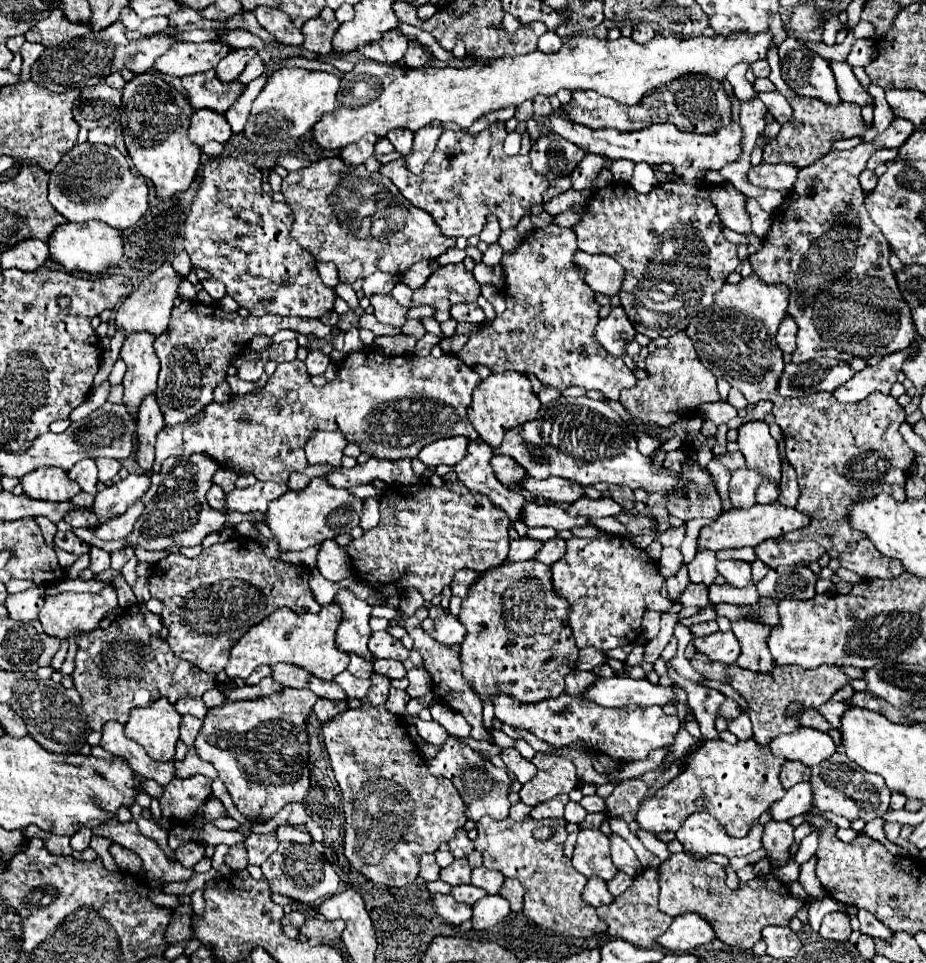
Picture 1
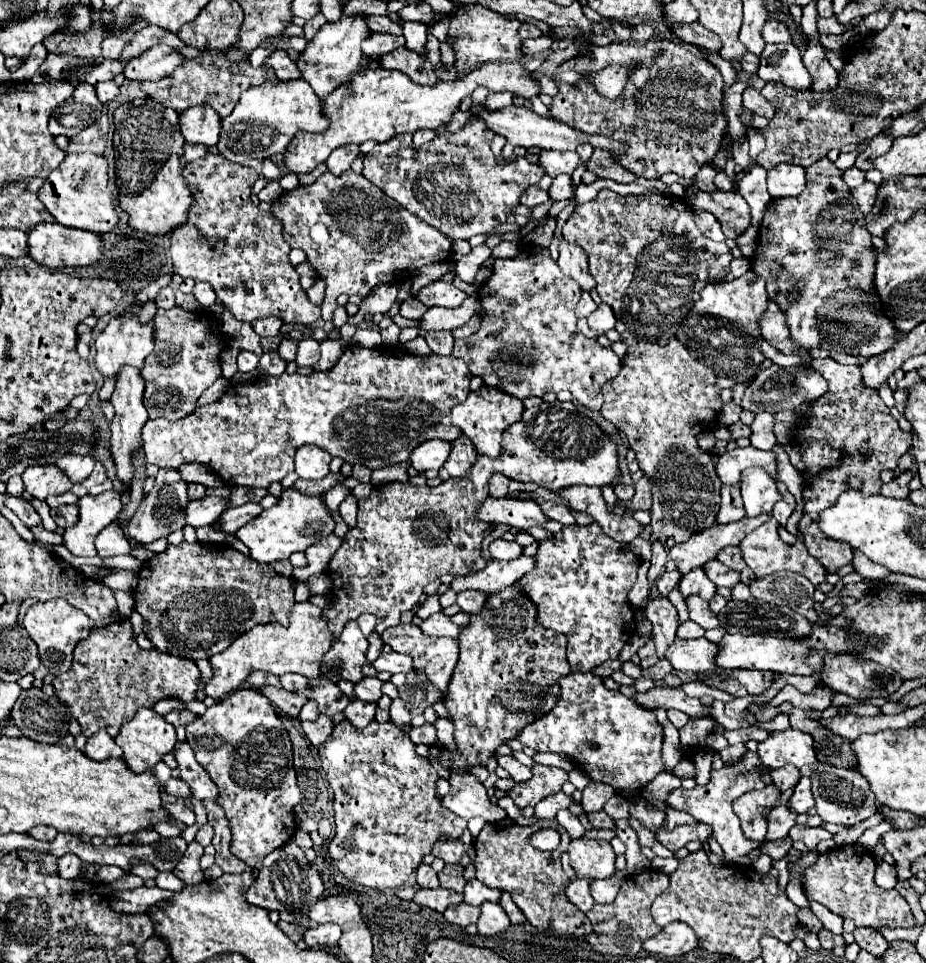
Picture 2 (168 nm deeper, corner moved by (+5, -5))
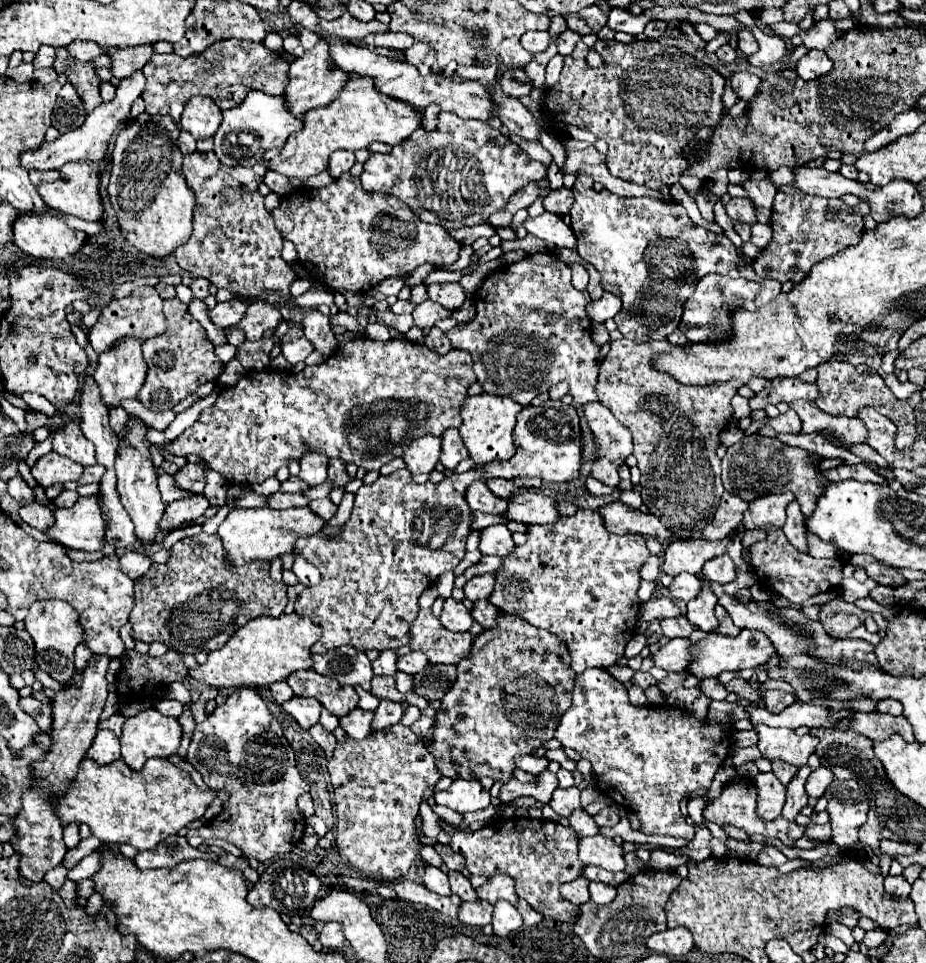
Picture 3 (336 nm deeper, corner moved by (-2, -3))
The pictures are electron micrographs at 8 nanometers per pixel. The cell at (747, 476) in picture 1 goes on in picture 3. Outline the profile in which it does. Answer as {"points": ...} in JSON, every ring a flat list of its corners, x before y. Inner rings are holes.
{"points":[[725,491,721,497,721,505,713,517,713,523,705,525,705,529,701,531,701,539,723,541,733,529,737,529,741,525,745,509,747,509,745,501,741,501,737,495]]}

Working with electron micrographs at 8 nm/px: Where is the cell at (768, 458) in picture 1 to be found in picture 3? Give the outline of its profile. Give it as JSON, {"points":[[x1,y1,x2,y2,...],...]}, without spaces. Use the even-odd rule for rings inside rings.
{"points":[[791,493,781,495,765,495,749,503,749,509,743,513,743,525,747,529,757,527,783,527,785,525,785,509,795,497]]}

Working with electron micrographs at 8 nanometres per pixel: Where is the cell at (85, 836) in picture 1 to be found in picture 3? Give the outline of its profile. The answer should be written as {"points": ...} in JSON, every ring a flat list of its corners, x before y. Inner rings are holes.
{"points":[[57,865,55,869,51,869,51,871,45,873,43,881,47,881,53,889,59,889,65,883,65,877,67,877,67,869,63,865]]}

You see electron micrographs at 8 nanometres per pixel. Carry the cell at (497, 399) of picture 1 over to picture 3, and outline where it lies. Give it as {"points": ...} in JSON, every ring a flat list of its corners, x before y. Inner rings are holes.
{"points":[[475,395,467,397,461,405,461,419,463,423,459,425,459,435,463,439,463,445,469,451,469,457,477,465,487,465,491,461,507,461,515,453,515,443,513,443,513,427,515,427,515,417,523,407,517,405,509,397,499,397,499,395]]}

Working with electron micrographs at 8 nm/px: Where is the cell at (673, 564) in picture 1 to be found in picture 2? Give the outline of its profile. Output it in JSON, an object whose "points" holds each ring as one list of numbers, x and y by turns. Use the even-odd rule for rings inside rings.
{"points":[[664,571,658,579,656,579,656,589,660,591,660,595,668,595,670,593,670,589,674,587,674,585,678,585,678,581,680,581,680,571]]}

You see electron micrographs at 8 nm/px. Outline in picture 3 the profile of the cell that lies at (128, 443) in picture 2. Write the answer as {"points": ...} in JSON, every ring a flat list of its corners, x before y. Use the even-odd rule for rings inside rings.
{"points":[[139,419,129,421,129,433,123,441,119,441,119,455,115,461,115,469,117,469,117,479,119,479,119,485,117,485,119,497,121,497,123,507,129,513,131,521,135,523,137,541,141,541,145,549,149,549,157,535,157,527,163,517,165,503,161,501,161,495,157,489,157,473,155,473,155,467,151,461,149,441,145,439,145,433,147,433,147,425,143,421,139,421]]}

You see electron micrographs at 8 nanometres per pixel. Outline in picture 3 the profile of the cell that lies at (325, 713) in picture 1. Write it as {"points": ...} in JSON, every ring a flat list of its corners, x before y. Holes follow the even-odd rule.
{"points":[[319,723,317,725,313,725,311,729,309,729,309,735,319,743,319,747,325,751,325,757,329,759,331,755,333,755,333,749,335,749,335,745,337,745,337,739,335,739,335,735,333,733,329,733,329,731,325,731]]}

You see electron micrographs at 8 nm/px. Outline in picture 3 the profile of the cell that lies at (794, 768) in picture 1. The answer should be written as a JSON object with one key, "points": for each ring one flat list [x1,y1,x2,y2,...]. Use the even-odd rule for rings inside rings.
{"points":[[771,761,773,763,773,773,775,773,775,777,783,783,783,785,787,785,791,779,793,779,793,775,797,773,797,767,795,765,789,765,789,763,785,763,785,761]]}

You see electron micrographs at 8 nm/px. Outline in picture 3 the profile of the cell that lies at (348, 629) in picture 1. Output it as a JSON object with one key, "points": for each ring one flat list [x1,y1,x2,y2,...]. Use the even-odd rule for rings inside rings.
{"points":[[343,647,337,651,329,651,325,655,313,655,313,671,325,677,333,677,345,685,363,687,365,691,371,689,371,661,365,657,363,651,355,647]]}

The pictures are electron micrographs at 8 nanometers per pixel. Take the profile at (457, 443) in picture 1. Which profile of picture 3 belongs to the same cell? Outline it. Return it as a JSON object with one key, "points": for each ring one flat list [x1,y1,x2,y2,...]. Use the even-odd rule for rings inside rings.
{"points":[[433,435,417,437,417,441,411,441,409,447,405,447,405,453,401,459,405,461,407,469,417,475,417,473,431,473,435,469,435,463,439,461,441,453,441,439]]}

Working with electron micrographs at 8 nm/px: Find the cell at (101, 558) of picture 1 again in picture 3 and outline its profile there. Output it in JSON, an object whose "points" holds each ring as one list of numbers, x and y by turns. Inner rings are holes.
{"points":[[79,497,69,509,55,509,55,523,43,533,69,549,101,551,105,521,101,517,99,497]]}

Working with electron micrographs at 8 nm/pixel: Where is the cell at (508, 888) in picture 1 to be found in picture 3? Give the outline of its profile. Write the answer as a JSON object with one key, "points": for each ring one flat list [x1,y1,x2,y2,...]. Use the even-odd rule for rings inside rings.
{"points":[[523,899,517,903,517,909,519,909,519,913,523,915,523,921,525,921,525,925,537,925,543,917,541,917,541,913,537,913,537,911,533,911]]}

